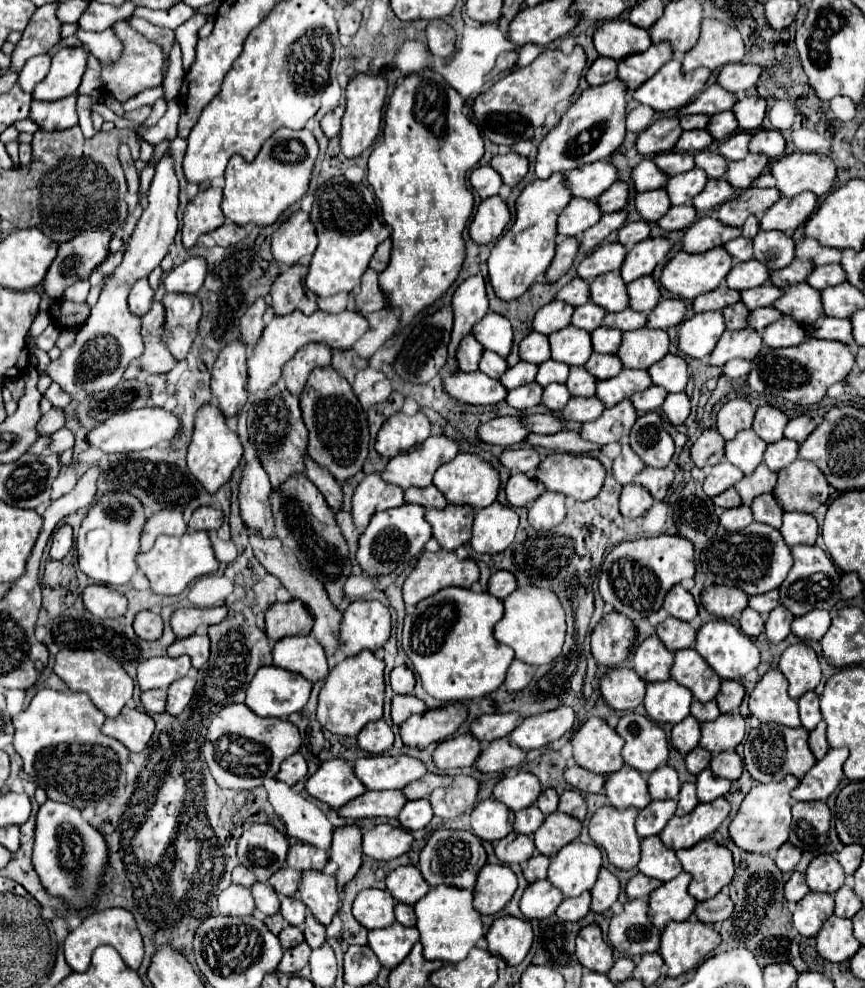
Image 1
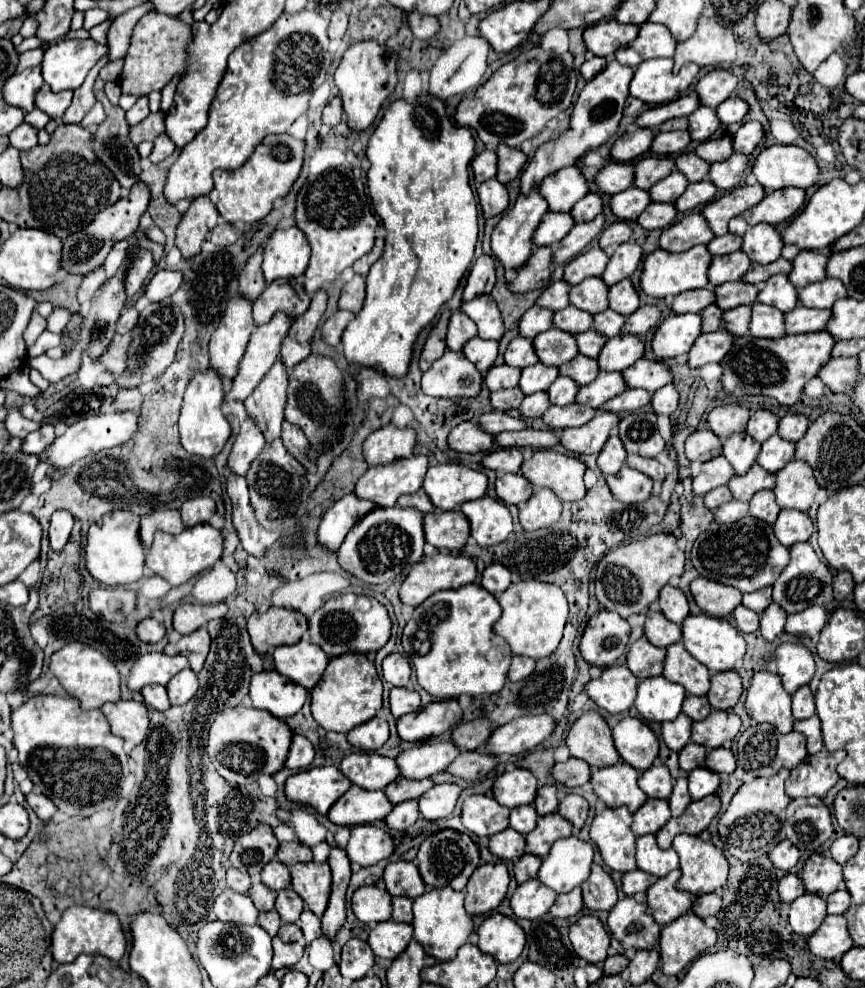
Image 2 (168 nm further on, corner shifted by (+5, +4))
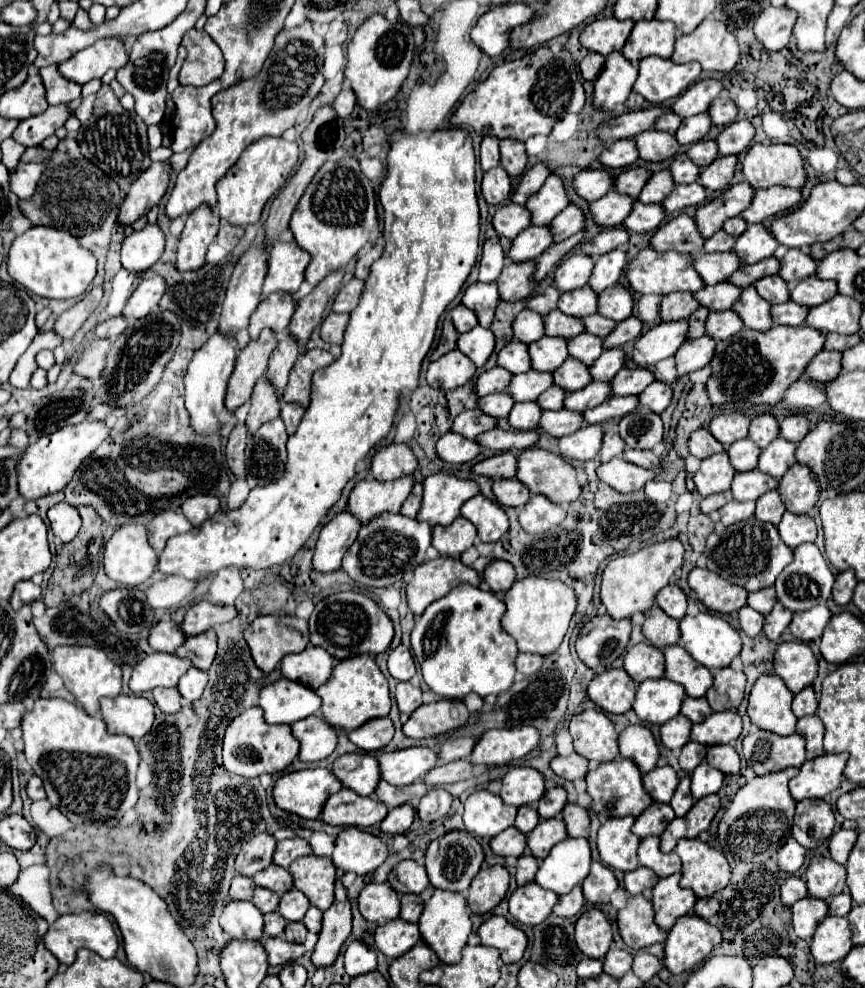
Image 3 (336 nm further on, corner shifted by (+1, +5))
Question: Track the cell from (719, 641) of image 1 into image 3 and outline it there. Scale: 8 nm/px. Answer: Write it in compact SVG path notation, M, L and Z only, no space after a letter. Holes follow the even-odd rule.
M699 612L697 616L685 616L683 620L679 620L679 630L681 630L681 640L685 650L691 654L693 660L697 660L709 670L719 670L729 666L731 660L741 652L739 632L719 614Z

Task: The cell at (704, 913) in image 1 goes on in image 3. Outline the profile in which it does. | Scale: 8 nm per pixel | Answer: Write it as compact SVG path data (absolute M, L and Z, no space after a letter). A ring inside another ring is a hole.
M701 898L701 900L697 900L697 904L695 904L693 910L695 910L697 916L709 920L713 914L717 914L719 902L717 902L717 898Z

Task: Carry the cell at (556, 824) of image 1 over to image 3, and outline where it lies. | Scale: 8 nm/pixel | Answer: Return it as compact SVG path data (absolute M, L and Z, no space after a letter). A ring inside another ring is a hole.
M549 818L549 820L541 820L537 824L537 828L527 834L527 846L529 846L531 854L541 862L543 858L547 858L551 848L565 838L567 838L567 832L565 832L563 820Z

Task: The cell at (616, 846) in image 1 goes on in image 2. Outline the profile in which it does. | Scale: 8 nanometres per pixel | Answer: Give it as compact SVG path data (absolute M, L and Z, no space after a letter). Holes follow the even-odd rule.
M605 807L591 823L591 839L599 847L605 865L613 871L627 873L635 865L635 835L631 833L631 811L627 807Z

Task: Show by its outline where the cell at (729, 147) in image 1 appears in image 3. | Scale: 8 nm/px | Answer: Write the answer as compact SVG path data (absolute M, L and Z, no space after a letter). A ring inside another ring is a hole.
M701 140L697 144L693 144L689 150L687 150L687 156L699 166L699 168L705 168L709 166L717 156L717 144L713 140Z

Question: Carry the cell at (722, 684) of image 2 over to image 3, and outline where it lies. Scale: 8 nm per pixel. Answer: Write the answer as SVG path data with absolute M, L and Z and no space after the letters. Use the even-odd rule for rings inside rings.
M727 666L727 668L721 668L713 678L715 682L705 694L705 698L709 700L709 706L715 712L737 710L737 706L743 700L743 692L745 692L745 674L735 672Z

